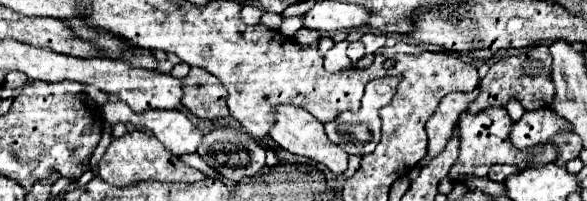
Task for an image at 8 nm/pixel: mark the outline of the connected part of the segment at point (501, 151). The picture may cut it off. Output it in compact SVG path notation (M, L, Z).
M484 108L478 114L472 114L468 110L464 110L456 122L458 126L458 140L460 140L460 152L458 152L458 160L450 170L450 180L458 182L460 174L474 174L474 176L486 176L488 170L494 164L512 164L518 166L520 170L528 168L528 166L544 166L554 162L556 158L556 148L554 146L534 146L532 150L526 150L526 154L522 150L516 150L510 142L508 142L508 134L512 130L512 120L508 116L508 112L504 108Z

